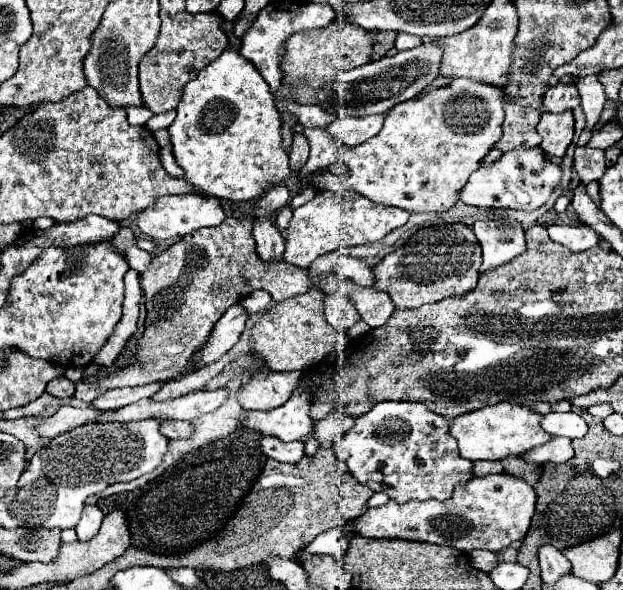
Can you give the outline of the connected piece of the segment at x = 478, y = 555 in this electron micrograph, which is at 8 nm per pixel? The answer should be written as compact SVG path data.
M475 550L469 554L469 560L473 564L473 568L481 570L481 572L489 572L499 560L495 556L495 552L485 552L485 550Z

